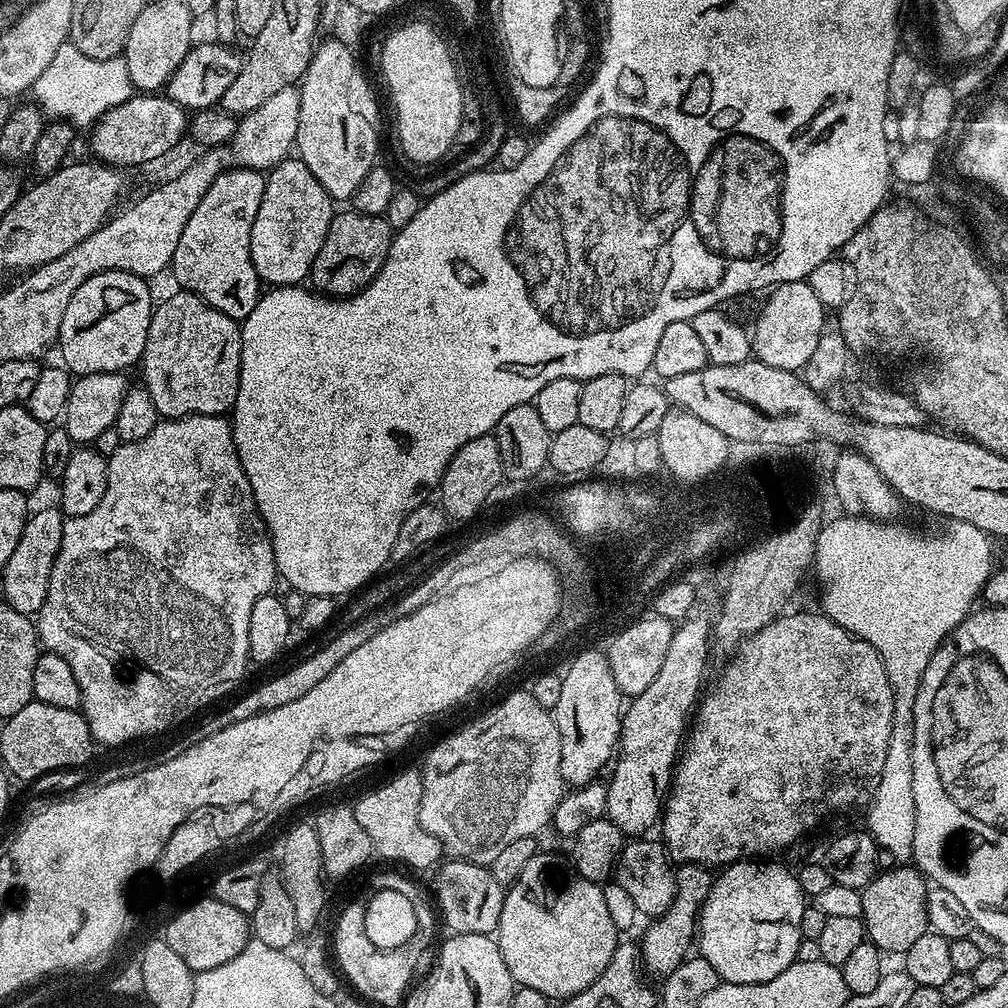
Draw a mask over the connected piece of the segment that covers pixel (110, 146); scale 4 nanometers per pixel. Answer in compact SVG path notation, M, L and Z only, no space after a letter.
M133 94L129 100L114 106L92 125L92 152L101 164L148 164L160 160L180 139L186 136L190 116L166 94Z

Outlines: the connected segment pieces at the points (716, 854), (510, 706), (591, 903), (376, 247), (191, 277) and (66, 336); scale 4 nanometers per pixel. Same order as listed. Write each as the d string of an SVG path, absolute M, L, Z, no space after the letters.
M796 612L793 616L781 614L771 624L748 637L742 645L744 684L720 684L705 700L703 697L699 701L698 711L687 729L682 751L671 775L672 797L668 796L662 805L662 826L664 824L662 843L667 855L673 861L727 866L745 858L771 857L773 855L771 852L780 852L783 848L790 847L795 840L802 839L811 828L818 827L831 812L844 812L855 804L863 805L876 791L882 766L886 766L886 750L890 750L890 726L894 718L894 694L886 678L884 663L874 650L874 646L856 636L851 636L846 629L835 624L828 616L816 612Z
M531 691L512 692L501 704L496 704L485 716L480 716L477 720L469 722L465 728L460 728L457 732L449 734L445 740L440 740L428 752L428 757L424 760L422 767L422 802L420 803L420 824L434 838L438 838L441 849L445 853L461 860L469 860L471 864L482 864L490 866L494 858L514 838L526 838L536 836L544 827L549 827L552 815L560 801L566 795L566 785L562 778L562 742L558 738L558 726L556 725L555 715L551 711L544 709L532 697Z
M537 854L534 858L530 858L530 862L526 862L526 870L522 870L522 874L518 874L518 878L514 883L507 885L504 901L502 902L502 914L494 933L494 939L500 945L500 953L510 970L513 981L519 987L538 990L550 998L556 998L556 996L567 998L586 990L586 986L590 986L590 982L594 982L594 978L598 978L598 974L602 974L602 970L606 970L606 966L610 962L618 943L618 937L616 937L618 936L618 930L614 926L614 922L610 922L610 913L606 911L603 887L595 880L587 880L579 876L565 861L564 864L556 856Z
M337 211L330 222L330 230L326 230L322 250L318 250L318 258L314 258L311 287L333 298L347 298L361 292L380 273L390 254L394 228L386 221L384 216L371 216L365 212Z
M231 167L221 172L190 214L170 265L170 273L183 291L201 296L237 322L244 321L262 295L262 281L250 258L250 230L254 230L258 206L262 206L265 179L265 173L255 168Z
M99 272L90 277L70 298L66 314L62 314L62 326L58 337L58 349L63 367L77 377L103 372L124 372L131 364L139 365L144 355L146 334L150 334L150 322L154 311L154 299L148 289L149 281L129 272Z

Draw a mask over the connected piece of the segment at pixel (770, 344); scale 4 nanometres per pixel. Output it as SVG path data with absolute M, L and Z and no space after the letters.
M795 280L775 285L767 293L768 301L756 320L756 332L752 336L752 351L755 359L766 366L799 373L810 362L810 354L818 346L818 338L826 330L826 309L820 295L808 285L807 280Z

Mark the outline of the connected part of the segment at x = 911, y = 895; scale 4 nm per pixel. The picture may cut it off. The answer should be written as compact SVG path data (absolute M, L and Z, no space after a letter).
M892 867L896 868L890 869L889 872L881 871L860 892L862 919L865 937L873 946L879 948L881 953L896 952L896 954L903 954L906 950L910 950L910 946L914 946L914 942L918 942L918 938L922 938L924 932L929 931L928 916L924 912L924 899L928 893L929 885L926 883L925 877L915 867Z

